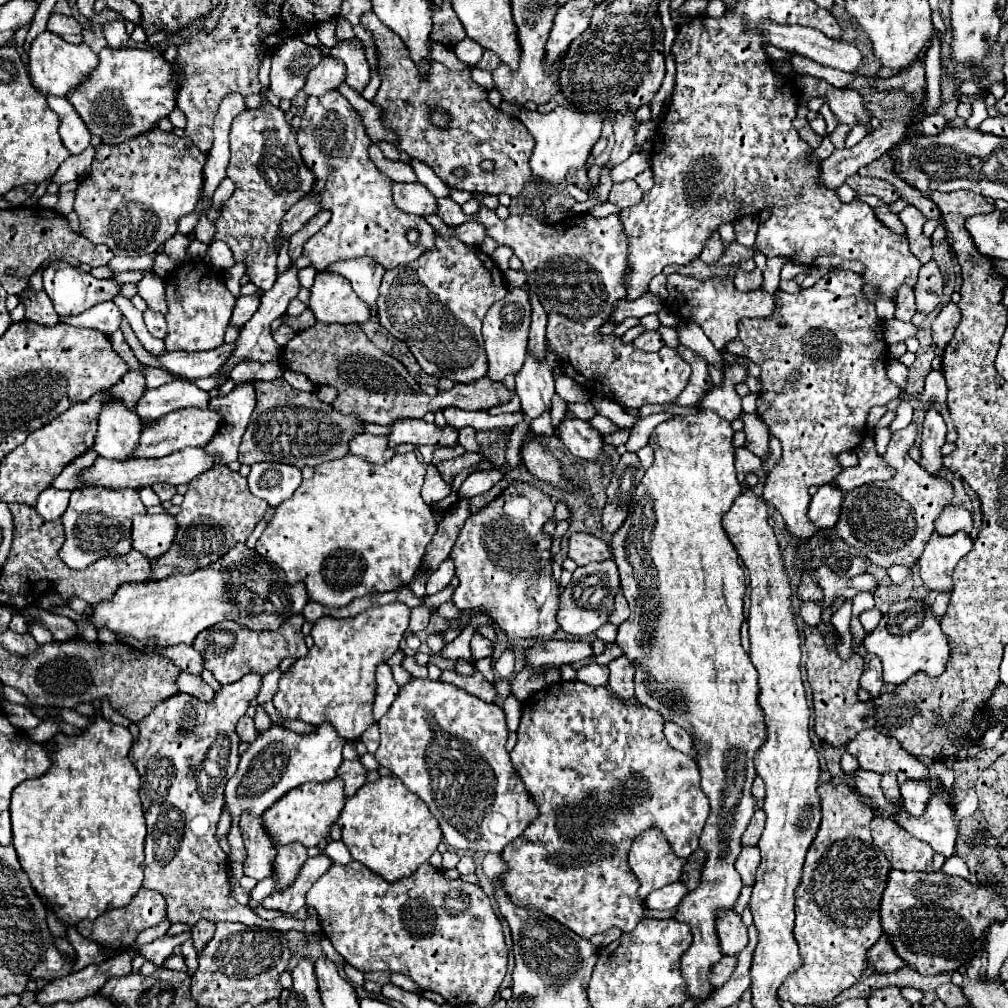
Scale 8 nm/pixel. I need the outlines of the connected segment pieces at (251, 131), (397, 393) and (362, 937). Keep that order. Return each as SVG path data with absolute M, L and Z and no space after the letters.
M265 103L259 109L249 109L233 121L231 127L231 161L227 177L235 183L233 197L223 205L215 221L215 241L225 241L235 261L247 263L251 283L267 291L277 279L277 233L285 211L311 191L313 173L305 167L299 155L295 133L285 121L279 107Z
M315 323L313 327L299 331L283 349L283 363L287 369L297 371L307 375L313 385L329 385L333 389L337 389L337 399L331 403L333 409L337 409L343 415L353 415L365 423L379 423L379 425L389 425L395 419L421 419L427 411L441 411L445 407L459 407L459 409L467 409L467 411L479 411L479 409L491 409L495 405L507 403L509 401L509 391L503 387L503 383L491 381L487 377L483 377L481 381L473 381L471 385L453 385L453 389L449 391L439 391L439 395L429 397L421 391L419 383L409 375L409 371L391 355L383 353L379 347L375 347L365 333L361 331L359 325L351 323L351 325L323 325L323 323Z
M351 861L347 865L331 865L307 893L307 907L315 907L323 935L333 943L337 953L359 971L389 971L411 977L421 989L439 993L449 1005L487 1007L495 997L507 973L507 947L501 923L491 907L491 899L479 885L461 879L445 879L443 873L423 863L411 877L385 883L383 877Z

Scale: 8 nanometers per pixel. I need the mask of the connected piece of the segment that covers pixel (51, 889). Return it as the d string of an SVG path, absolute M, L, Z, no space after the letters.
M95 713L91 717L89 727L85 727L79 735L65 735L65 733L57 733L55 737L51 737L51 741L45 743L45 749L49 753L51 759L51 767L37 779L27 779L21 785L17 785L13 789L13 797L11 797L11 827L13 827L13 847L17 849L19 855L19 863L23 867L23 871L27 873L27 877L31 879L33 889L37 891L37 895L41 895L43 899L47 899L47 905L53 907L53 911L57 913L59 921L65 925L75 925L79 919L95 919L97 915L101 915L107 909L115 909L115 907L125 907L131 897L139 891L141 883L143 883L143 843L145 843L145 817L143 817L143 809L141 809L141 799L139 799L139 773L135 769L135 765L129 761L129 749L133 745L133 735L129 733L127 727L123 725L115 725L109 719L103 717L103 713Z

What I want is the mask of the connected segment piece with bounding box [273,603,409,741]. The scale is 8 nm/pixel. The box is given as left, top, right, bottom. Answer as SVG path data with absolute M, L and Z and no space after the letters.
M403 603L371 607L349 619L321 617L311 629L315 645L279 679L279 689L273 697L279 717L283 721L299 719L319 725L331 723L343 739L357 741L373 723L371 709L375 699L377 665L385 663L399 649L407 625L409 607Z

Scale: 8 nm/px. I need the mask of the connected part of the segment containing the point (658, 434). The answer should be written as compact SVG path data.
M727 365L723 373L723 385L711 389L701 399L699 415L669 419L657 425L651 433L649 445L655 451L655 461L645 471L641 485L635 489L629 515L609 545L613 561L619 567L623 595L631 607L631 617L618 627L616 644L621 647L623 655L633 661L635 699L641 705L657 707L665 721L673 721L691 733L697 749L701 789L711 803L711 815L699 839L699 847L707 853L701 883L681 899L674 916L677 921L687 923L693 931L691 949L687 949L681 957L681 975L685 977L689 999L695 999L695 1003L705 1001L705 997L713 993L709 973L723 957L717 937L717 917L721 911L735 909L739 891L743 887L735 861L743 847L741 835L745 833L757 807L751 787L753 779L757 777L755 755L765 743L765 719L761 705L757 703L757 669L739 641L739 629L745 619L745 575L735 547L721 527L723 513L733 505L735 497L741 495L741 485L733 467L735 447L731 443L731 421L741 413L741 397L735 393L735 385L745 381L747 371L741 365Z

